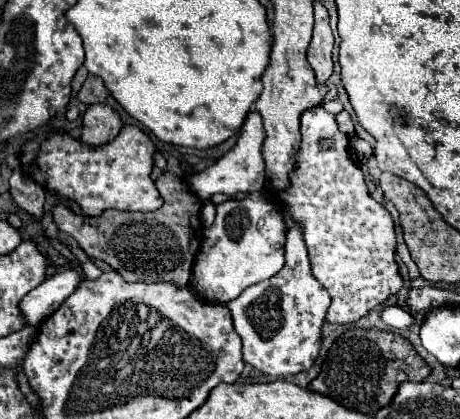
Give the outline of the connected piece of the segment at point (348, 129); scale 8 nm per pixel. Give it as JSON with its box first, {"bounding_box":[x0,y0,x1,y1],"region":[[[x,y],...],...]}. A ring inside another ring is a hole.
{"bounding_box":[336,110,354,136],"region":[[[342,110],[342,112],[336,116],[336,120],[338,120],[338,126],[340,126],[340,130],[342,130],[346,136],[354,136],[354,124],[352,124],[352,120],[350,120],[350,114],[348,114],[346,110]]]}

